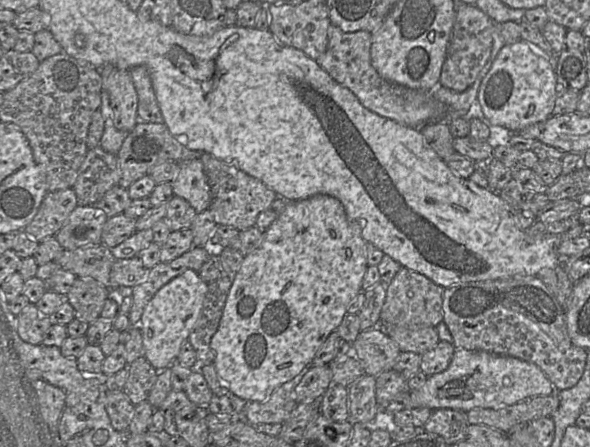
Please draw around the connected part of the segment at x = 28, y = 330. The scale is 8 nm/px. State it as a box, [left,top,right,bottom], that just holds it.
[17,304,52,345]

